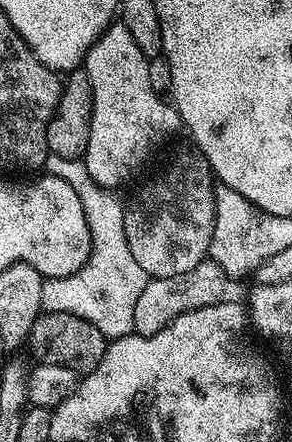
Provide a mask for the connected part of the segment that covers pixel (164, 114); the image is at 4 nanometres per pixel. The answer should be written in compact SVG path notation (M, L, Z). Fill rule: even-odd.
M115 21L95 41L86 54L84 69L92 81L92 125L84 162L88 173L102 187L118 186L145 161L150 150L162 143L174 130L182 127L182 119L173 102L166 103L148 78L150 59L136 45L132 33L121 21Z

